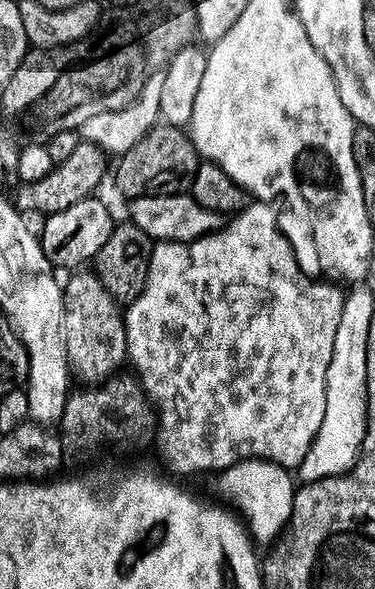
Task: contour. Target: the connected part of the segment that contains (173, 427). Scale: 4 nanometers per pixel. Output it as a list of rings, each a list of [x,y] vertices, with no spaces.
[[[250,203],[241,213],[235,214],[231,218],[232,221],[223,226],[224,233],[224,254],[220,257],[220,277],[224,281],[216,281],[216,233],[207,233],[205,237],[199,237],[196,241],[157,241],[152,246],[152,253],[148,256],[148,270],[146,271],[146,279],[142,291],[132,301],[127,302],[126,308],[123,310],[124,326],[126,327],[126,343],[128,344],[127,360],[132,361],[131,368],[134,370],[134,376],[140,380],[141,387],[144,388],[145,395],[152,402],[157,414],[158,424],[154,434],[154,446],[160,452],[160,457],[164,460],[164,465],[169,474],[176,473],[208,473],[229,469],[236,461],[273,461],[275,465],[282,465],[285,469],[292,471],[300,466],[302,459],[306,459],[306,451],[310,451],[310,447],[314,443],[314,439],[318,435],[318,427],[322,427],[322,415],[326,413],[326,371],[330,367],[330,359],[334,355],[334,335],[338,335],[338,319],[342,319],[342,309],[344,308],[345,294],[339,293],[335,284],[329,283],[324,279],[313,279],[300,268],[300,262],[296,260],[296,250],[292,249],[291,243],[284,238],[282,231],[276,225],[276,209],[268,203]]]

